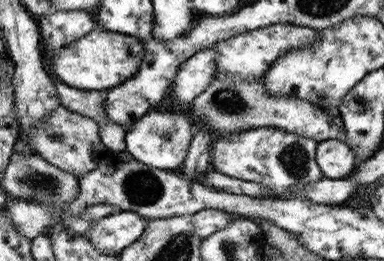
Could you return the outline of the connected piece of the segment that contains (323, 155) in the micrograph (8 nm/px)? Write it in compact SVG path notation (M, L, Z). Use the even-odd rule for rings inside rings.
M338 139L319 142L316 149L316 161L327 178L335 180L351 175L357 166L355 154L351 148Z

